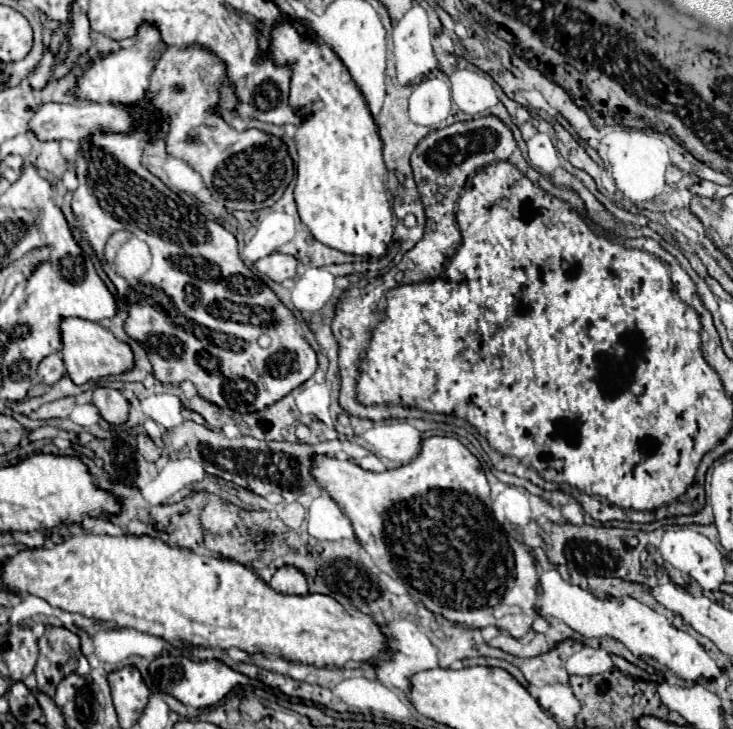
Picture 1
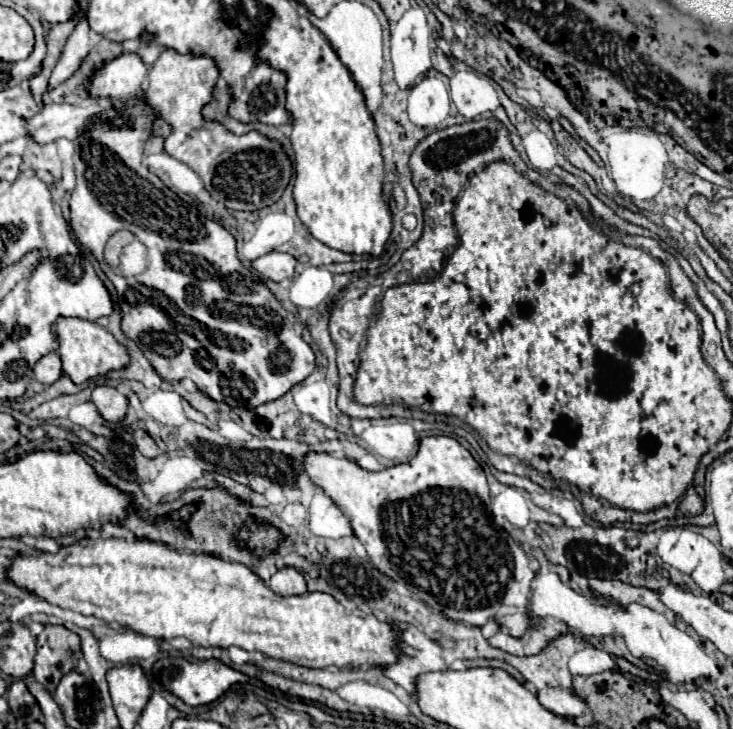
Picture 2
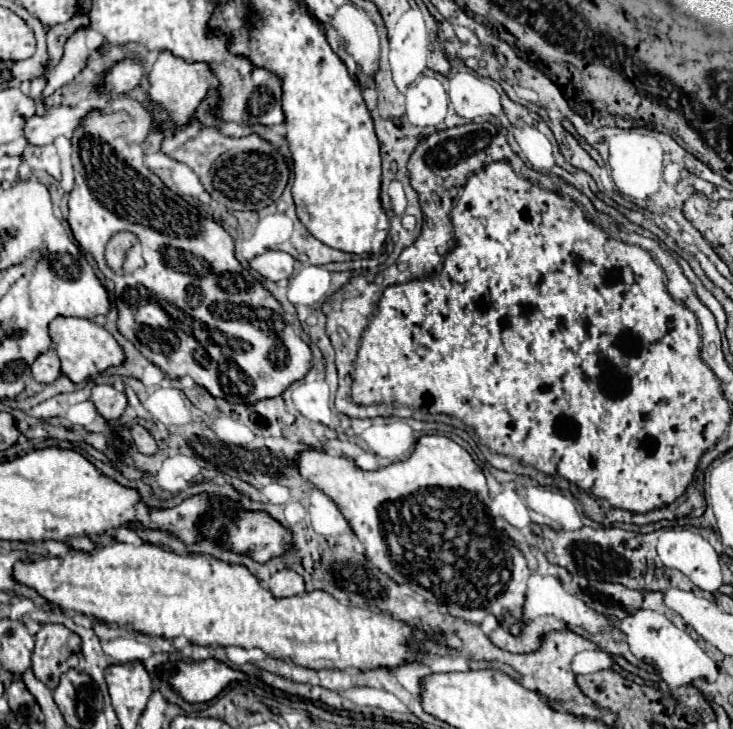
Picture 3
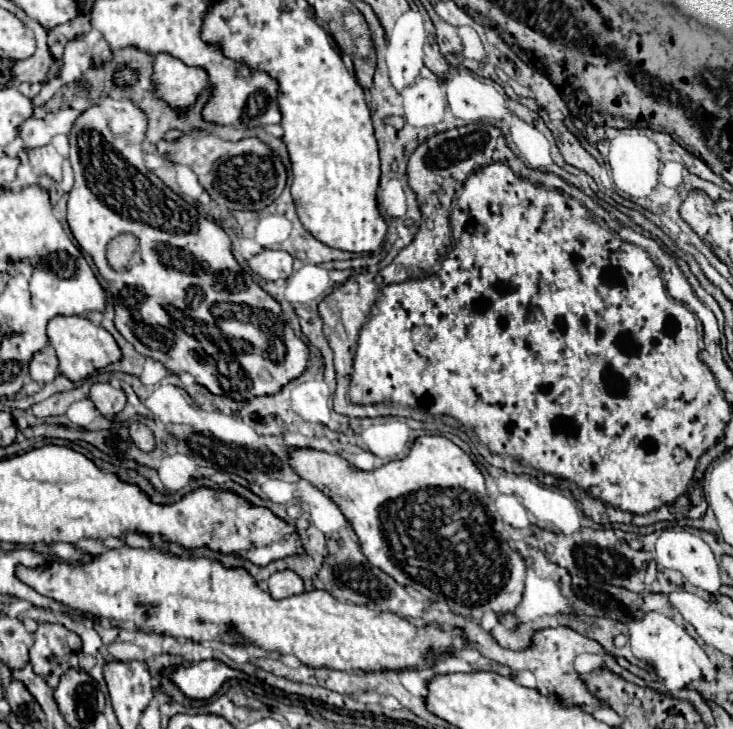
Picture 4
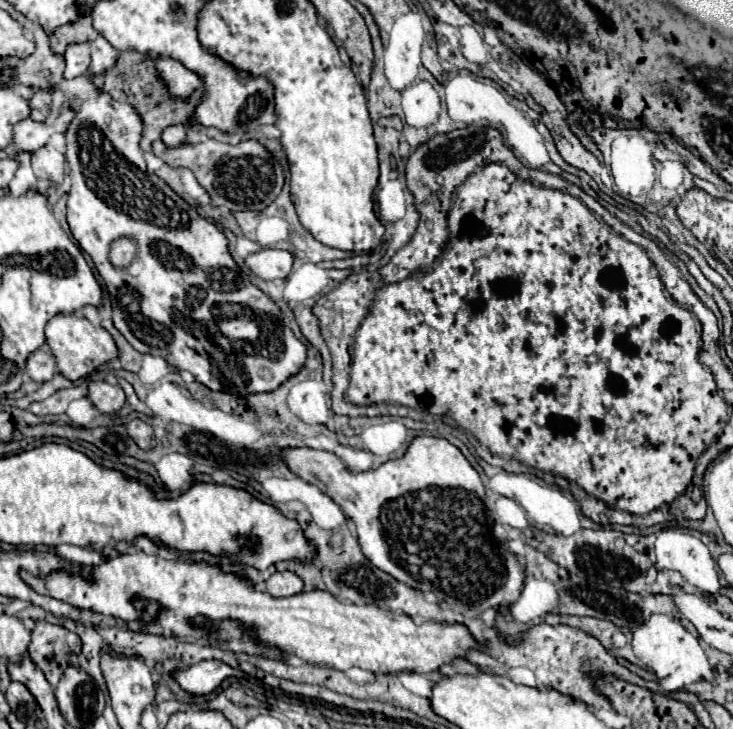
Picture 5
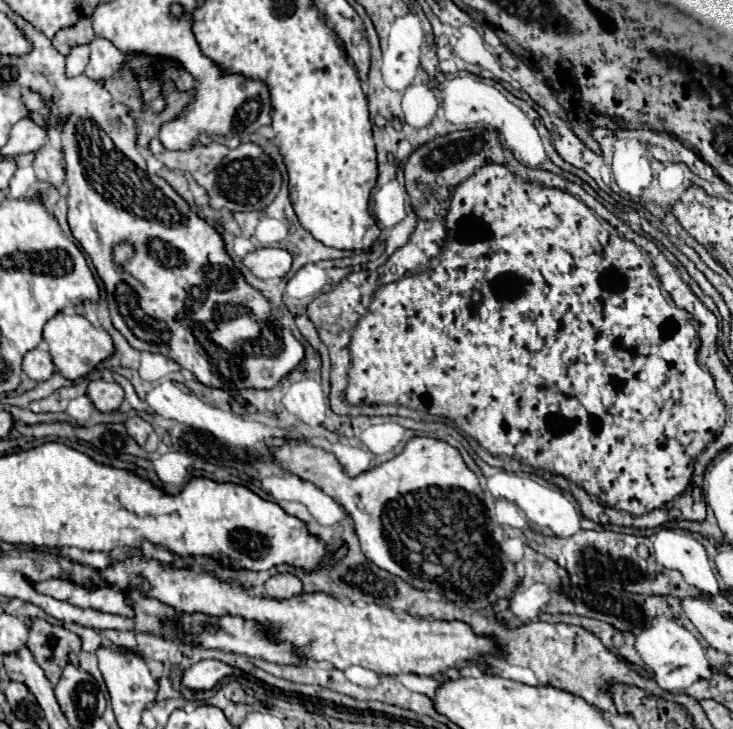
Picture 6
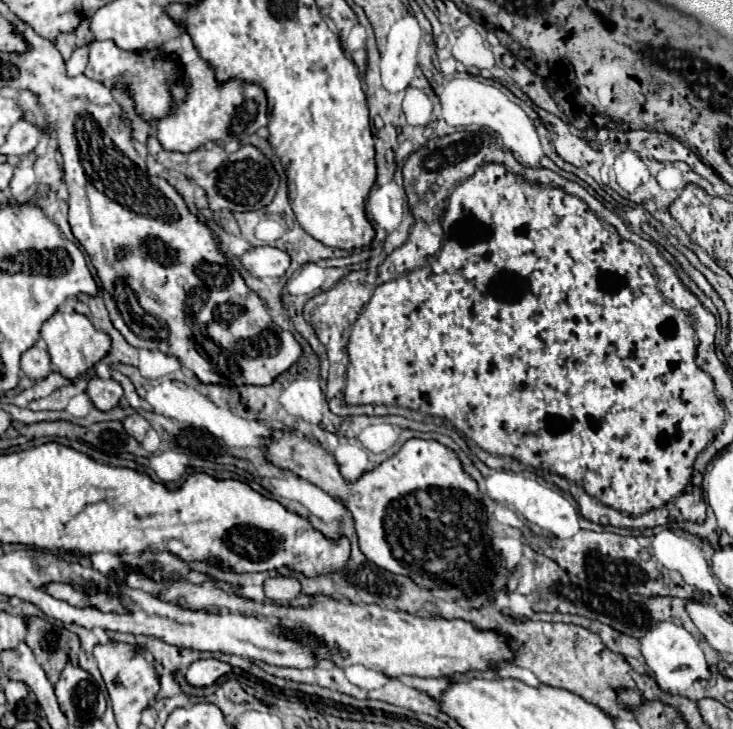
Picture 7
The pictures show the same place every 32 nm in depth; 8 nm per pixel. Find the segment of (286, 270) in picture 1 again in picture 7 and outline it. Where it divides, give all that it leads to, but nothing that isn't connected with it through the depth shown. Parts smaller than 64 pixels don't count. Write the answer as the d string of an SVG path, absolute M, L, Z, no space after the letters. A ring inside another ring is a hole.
M260 246L246 252L242 258L244 268L256 278L280 278L290 268L290 256L272 246Z

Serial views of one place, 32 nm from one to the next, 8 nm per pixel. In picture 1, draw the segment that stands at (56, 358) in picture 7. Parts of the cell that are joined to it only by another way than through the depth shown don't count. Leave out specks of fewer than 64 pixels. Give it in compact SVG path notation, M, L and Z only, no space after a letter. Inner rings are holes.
M66 318L62 320L62 358L68 376L74 384L86 384L90 380L98 380L104 376L116 376L124 374L134 368L134 352L132 348L118 340L110 330L100 326L100 322L90 322L82 318Z

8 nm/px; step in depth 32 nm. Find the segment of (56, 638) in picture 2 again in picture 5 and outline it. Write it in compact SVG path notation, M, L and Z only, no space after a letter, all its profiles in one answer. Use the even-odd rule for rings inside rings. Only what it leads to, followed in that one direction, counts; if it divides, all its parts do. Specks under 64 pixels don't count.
M36 622L32 630L32 642L28 646L30 660L36 664L40 672L44 672L46 680L56 686L64 668L79 667L78 659L82 643L79 636L64 626L50 622Z

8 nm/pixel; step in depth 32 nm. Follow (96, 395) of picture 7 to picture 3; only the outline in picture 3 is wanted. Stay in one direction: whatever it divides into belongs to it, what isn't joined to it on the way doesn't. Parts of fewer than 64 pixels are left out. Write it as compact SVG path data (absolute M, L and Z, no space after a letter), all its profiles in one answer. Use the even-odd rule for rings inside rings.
M104 384L92 388L92 402L106 420L118 420L128 406L124 392L118 392L114 386Z

